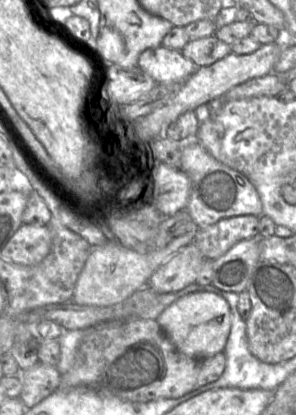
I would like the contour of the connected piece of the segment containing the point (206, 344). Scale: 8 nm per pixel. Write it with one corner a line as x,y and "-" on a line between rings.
199,291
174,301
158,316
157,321
179,352
191,358
207,358
224,351
231,329
231,310
222,296

